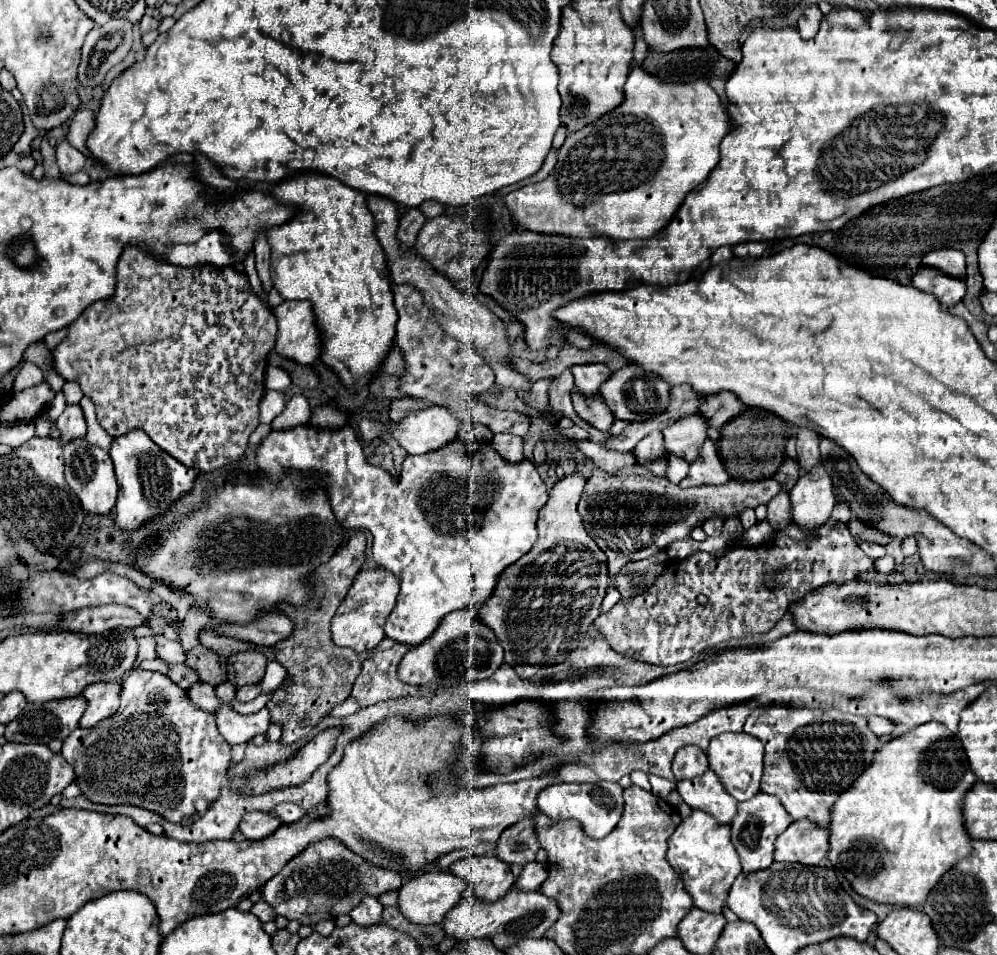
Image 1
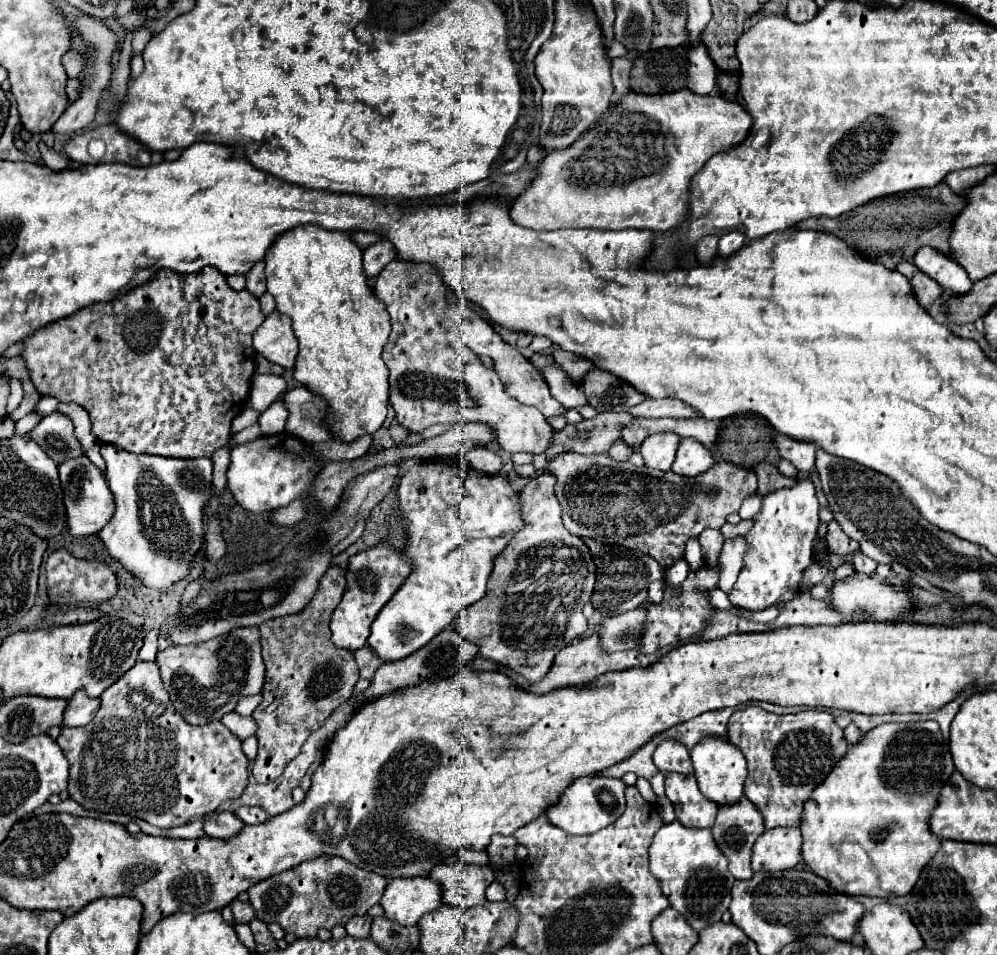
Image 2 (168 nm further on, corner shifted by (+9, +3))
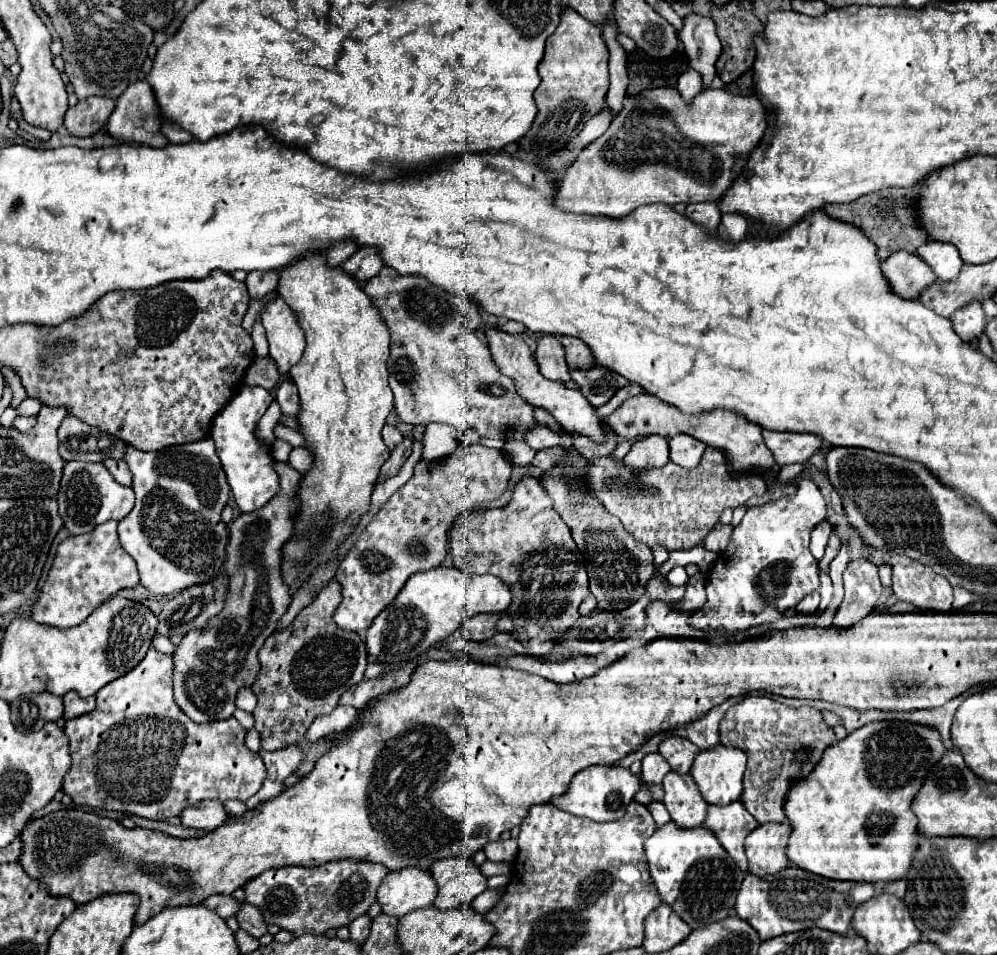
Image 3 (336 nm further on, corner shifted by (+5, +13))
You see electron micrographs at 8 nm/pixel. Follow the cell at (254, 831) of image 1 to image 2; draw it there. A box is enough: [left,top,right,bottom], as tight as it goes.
[204,811,244,839]

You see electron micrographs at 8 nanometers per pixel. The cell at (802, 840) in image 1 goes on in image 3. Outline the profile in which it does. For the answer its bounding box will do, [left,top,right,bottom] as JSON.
[744,823,790,877]

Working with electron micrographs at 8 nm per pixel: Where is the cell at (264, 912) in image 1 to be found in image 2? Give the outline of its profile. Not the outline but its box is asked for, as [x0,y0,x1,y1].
[232,901,256,923]

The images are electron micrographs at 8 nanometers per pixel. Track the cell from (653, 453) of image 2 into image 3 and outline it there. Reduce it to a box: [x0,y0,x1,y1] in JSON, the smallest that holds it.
[622,435,668,473]

